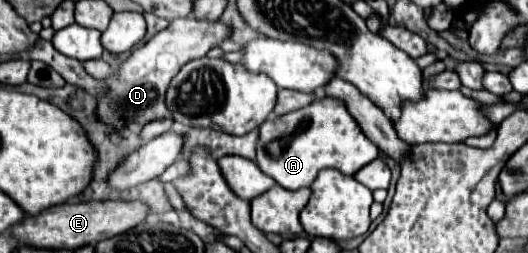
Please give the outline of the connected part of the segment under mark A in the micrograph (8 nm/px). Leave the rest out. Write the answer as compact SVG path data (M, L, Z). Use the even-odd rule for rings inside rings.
M328 95L312 101L312 105L306 105L304 109L264 121L264 125L260 125L256 147L258 167L280 187L290 191L310 187L318 171L326 167L338 169L344 175L354 175L378 155L378 147L362 133L346 105L340 99Z

